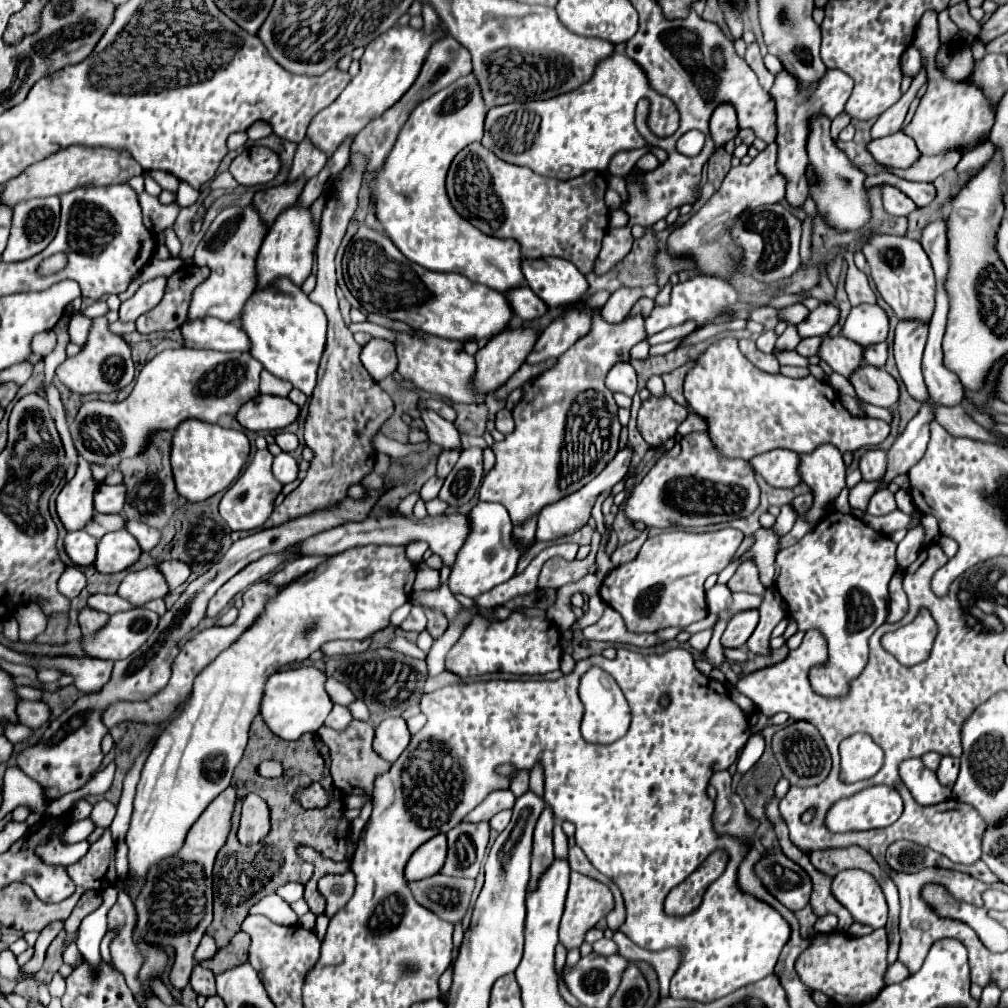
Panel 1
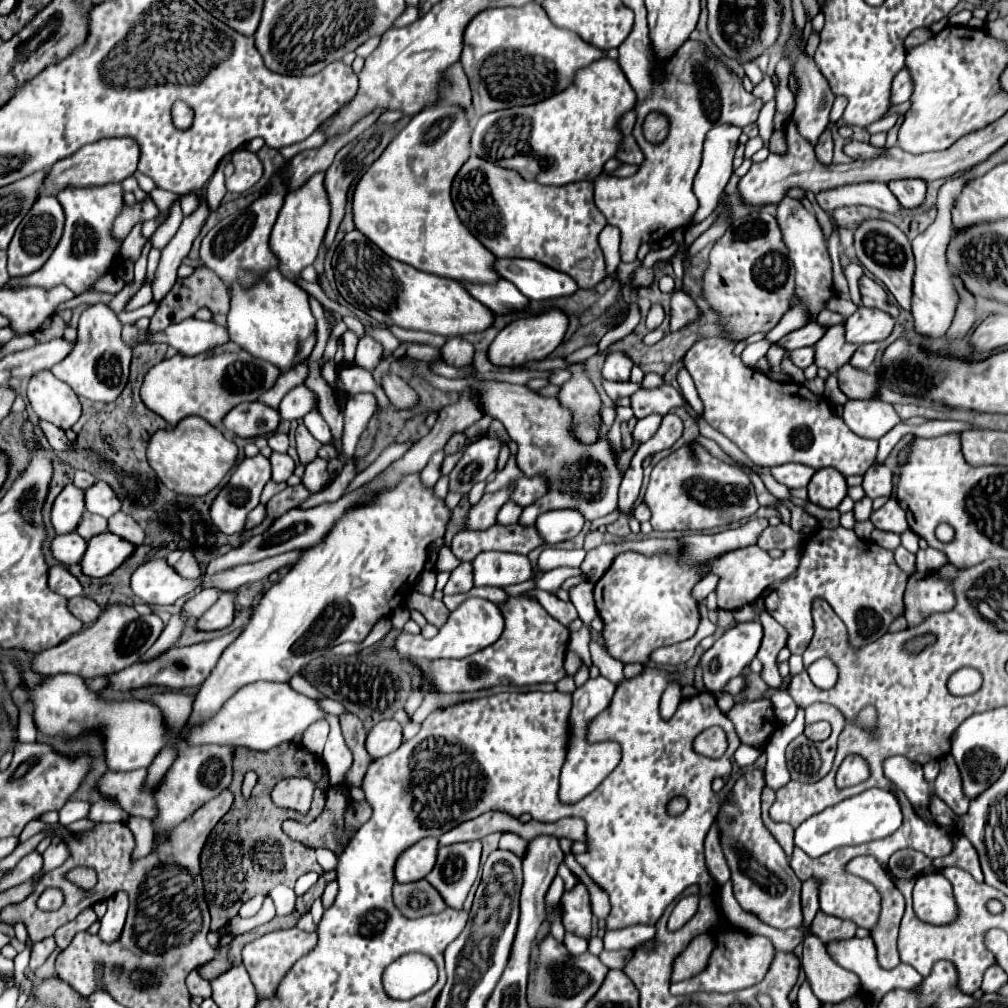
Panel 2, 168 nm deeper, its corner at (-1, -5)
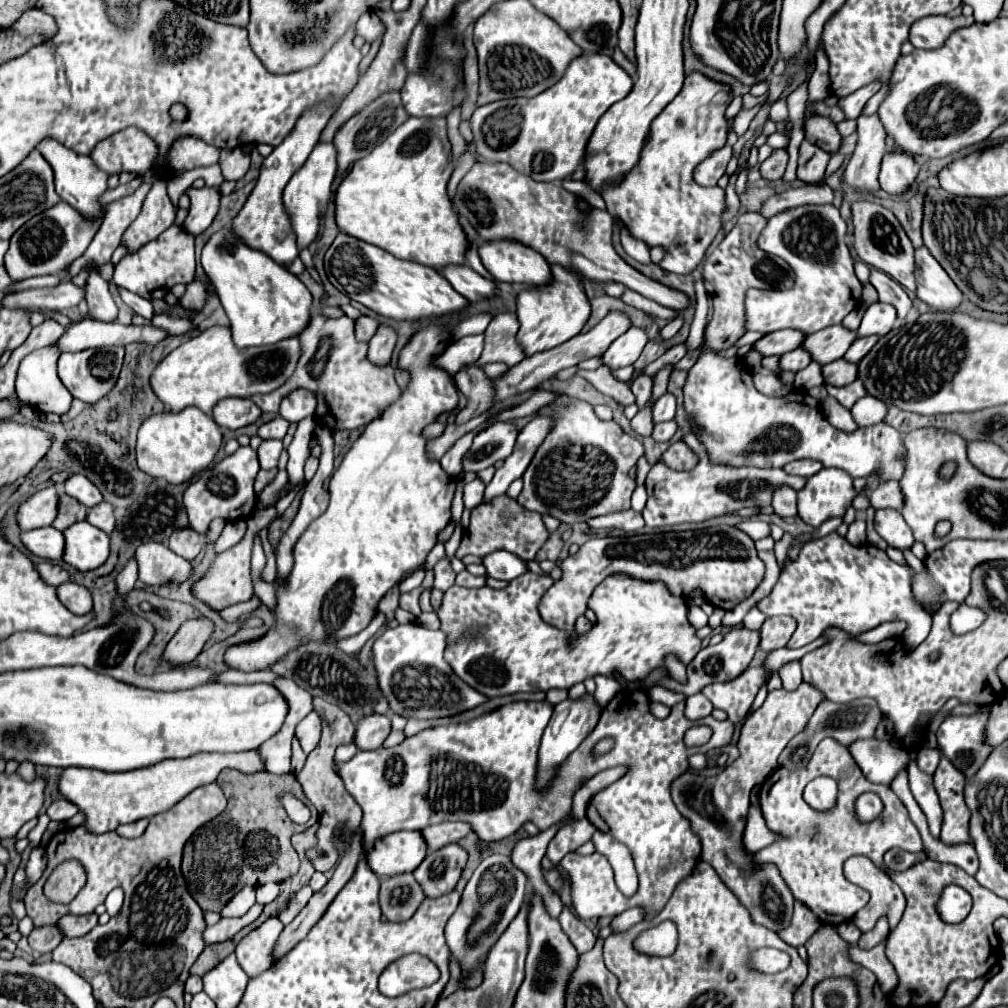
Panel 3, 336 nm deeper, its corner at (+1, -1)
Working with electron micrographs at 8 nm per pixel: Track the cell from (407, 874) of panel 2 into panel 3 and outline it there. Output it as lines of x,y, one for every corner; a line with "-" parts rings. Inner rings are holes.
395,831
377,839
365,853
369,869
379,877
411,873
427,855
419,831

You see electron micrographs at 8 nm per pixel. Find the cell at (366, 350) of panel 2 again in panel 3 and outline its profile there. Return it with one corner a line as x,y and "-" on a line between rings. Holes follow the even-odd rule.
361,315
357,321
355,321
355,333
357,333
357,339
359,341
369,341
373,337
373,333
377,331
379,323
377,319
373,317
367,317
367,315

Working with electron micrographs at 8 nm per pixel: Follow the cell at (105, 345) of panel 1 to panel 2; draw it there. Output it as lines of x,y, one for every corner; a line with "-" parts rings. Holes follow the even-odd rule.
93,305
83,311
79,319
79,339
73,351
59,361
51,373
65,381
77,395
87,397
91,401
115,401
121,395
129,381
129,365
131,365
131,347
121,339
121,323
107,305

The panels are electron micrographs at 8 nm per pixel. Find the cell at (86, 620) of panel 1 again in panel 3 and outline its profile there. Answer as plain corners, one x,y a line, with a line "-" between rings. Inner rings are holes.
73,581
61,583
57,587
57,597
71,613
77,613
77,615
85,615
93,609
91,593
83,585
77,585

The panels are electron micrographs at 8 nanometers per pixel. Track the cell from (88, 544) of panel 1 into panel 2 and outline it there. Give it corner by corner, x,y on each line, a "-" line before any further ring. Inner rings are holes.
77,533
59,535
53,539
51,549
53,549
53,557
57,561
61,561
63,565
75,565
75,563
81,563
81,559
87,551
87,541
83,537
79,537

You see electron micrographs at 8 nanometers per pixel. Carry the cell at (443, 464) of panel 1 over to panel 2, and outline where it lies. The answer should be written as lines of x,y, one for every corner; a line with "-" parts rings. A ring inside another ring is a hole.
455,433
455,435
447,441
447,445
445,445
445,455
455,455
463,445
465,445
465,435
463,435
463,433

